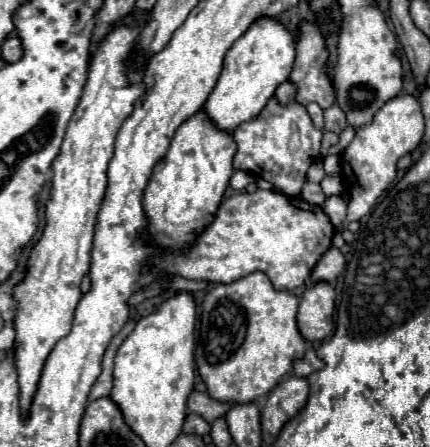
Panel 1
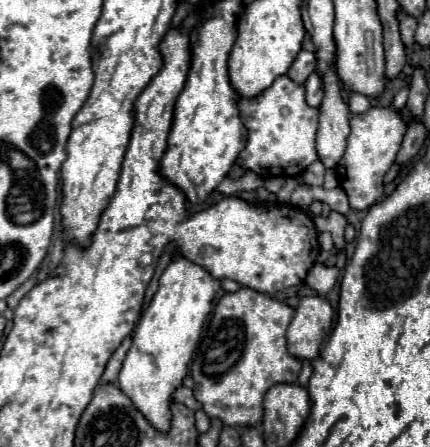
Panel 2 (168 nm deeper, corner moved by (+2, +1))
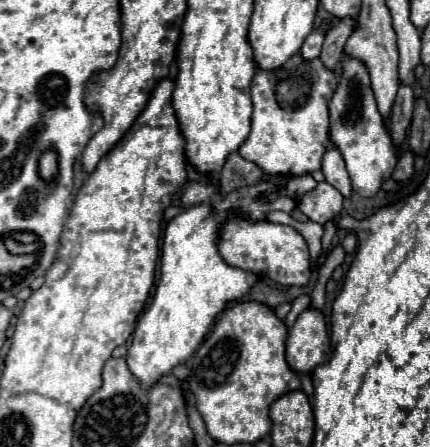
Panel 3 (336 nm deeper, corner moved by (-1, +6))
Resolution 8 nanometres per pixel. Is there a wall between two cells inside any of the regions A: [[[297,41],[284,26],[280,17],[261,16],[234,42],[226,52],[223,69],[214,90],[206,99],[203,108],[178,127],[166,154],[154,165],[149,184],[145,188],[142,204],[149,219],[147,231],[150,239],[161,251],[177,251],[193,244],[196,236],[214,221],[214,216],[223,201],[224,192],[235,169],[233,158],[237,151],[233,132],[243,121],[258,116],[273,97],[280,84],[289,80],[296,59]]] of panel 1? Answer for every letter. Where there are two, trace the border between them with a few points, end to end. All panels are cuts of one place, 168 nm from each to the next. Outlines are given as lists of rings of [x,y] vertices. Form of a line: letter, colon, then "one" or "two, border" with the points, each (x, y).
A: two, border (203, 107), (205, 113), (216, 126), (232, 133)

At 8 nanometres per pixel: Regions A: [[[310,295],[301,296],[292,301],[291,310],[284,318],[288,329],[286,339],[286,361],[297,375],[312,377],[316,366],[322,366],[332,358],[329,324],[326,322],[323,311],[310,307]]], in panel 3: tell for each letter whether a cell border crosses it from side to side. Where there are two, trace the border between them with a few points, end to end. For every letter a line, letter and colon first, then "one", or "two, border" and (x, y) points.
A: two, border (310, 307), (307, 307), (288, 329)

